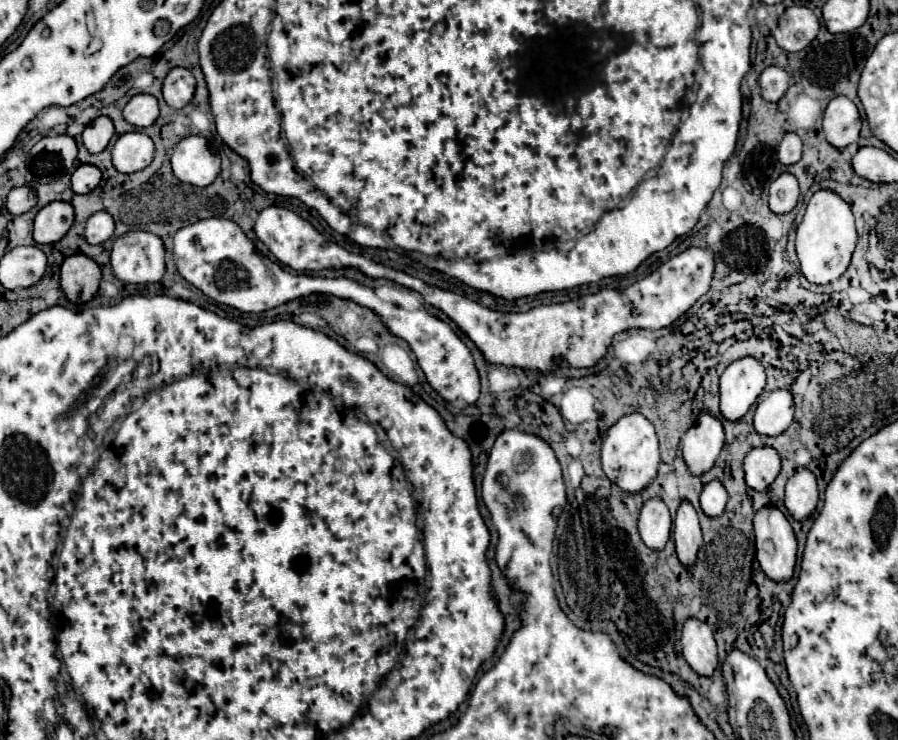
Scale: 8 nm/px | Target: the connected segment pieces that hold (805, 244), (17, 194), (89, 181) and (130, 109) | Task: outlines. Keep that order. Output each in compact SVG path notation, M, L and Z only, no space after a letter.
M828 189L816 191L810 203L806 205L802 223L796 229L796 253L800 259L802 275L810 283L820 283L820 285L836 281L850 265L854 247L856 247L856 225L850 205L834 191Z
M22 185L22 187L14 187L8 193L6 207L12 215L22 215L22 213L30 211L34 205L36 205L36 191L32 187Z
M80 165L72 173L72 191L80 195L90 193L100 185L100 179L102 179L102 171L96 165Z
M134 95L124 107L124 119L134 127L150 127L160 115L158 99L154 95Z

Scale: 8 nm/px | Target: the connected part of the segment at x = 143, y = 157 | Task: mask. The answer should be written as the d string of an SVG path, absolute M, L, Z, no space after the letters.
M142 131L124 133L112 149L112 161L120 173L136 173L148 167L152 159L154 159L154 141Z

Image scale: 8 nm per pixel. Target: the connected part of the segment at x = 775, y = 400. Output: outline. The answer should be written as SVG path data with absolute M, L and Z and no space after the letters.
M774 389L758 403L754 413L754 427L762 435L784 433L794 417L794 399L788 389Z

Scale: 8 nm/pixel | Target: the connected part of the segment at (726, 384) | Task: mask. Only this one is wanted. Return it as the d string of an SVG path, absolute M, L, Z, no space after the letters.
M742 357L726 367L720 377L720 409L728 421L740 419L766 385L766 373L758 359Z

